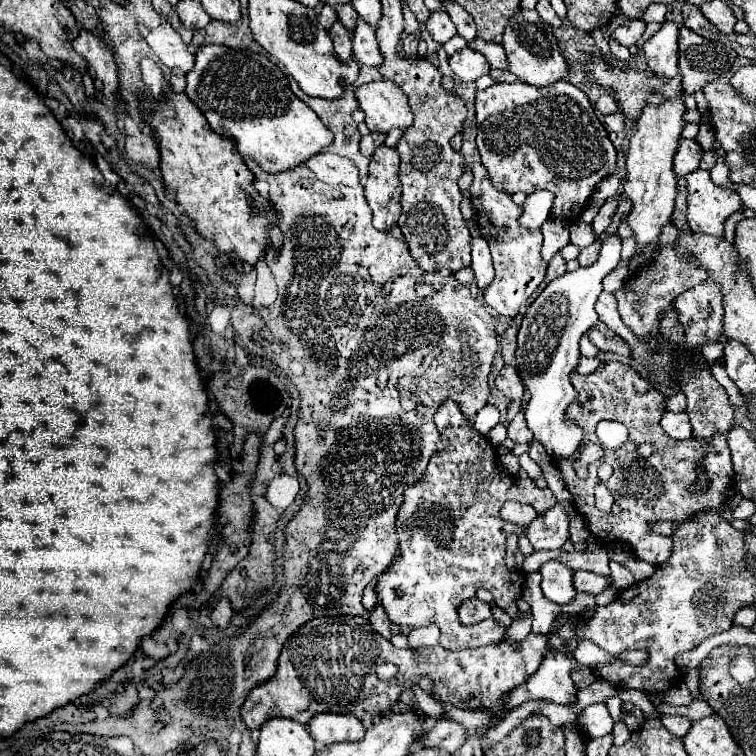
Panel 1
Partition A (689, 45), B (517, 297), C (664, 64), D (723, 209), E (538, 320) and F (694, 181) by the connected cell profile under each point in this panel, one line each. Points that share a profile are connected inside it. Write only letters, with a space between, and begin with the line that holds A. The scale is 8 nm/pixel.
A
B
C
D F
E

